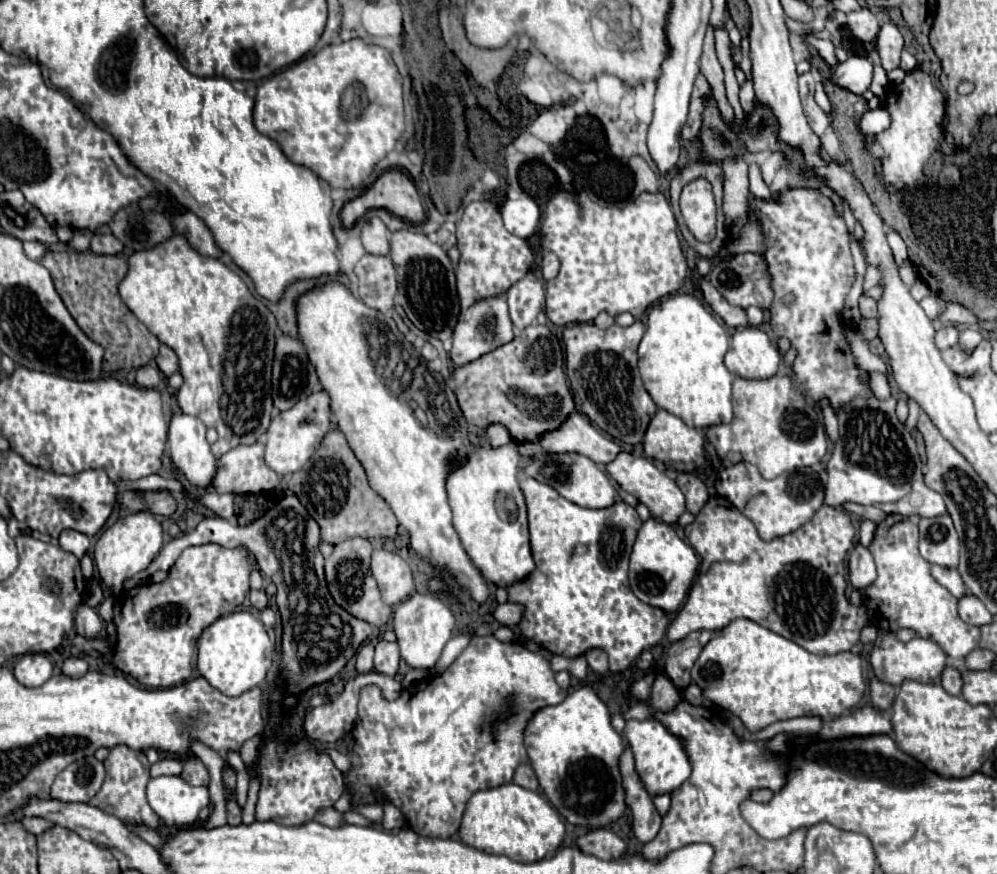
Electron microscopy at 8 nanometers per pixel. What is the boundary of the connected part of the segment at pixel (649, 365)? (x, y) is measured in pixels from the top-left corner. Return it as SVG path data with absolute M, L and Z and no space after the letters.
M669 295L661 299L649 313L647 331L639 343L638 369L643 387L651 395L657 407L681 417L689 427L707 429L721 423L731 423L733 407L731 407L731 383L733 375L727 371L723 357L729 349L729 337L725 327L715 319L715 315L695 297L691 295Z

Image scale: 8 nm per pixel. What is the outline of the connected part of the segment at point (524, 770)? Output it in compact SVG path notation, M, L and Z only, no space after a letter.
M525 763L525 765L519 765L519 767L515 769L513 781L515 781L517 785L521 785L521 787L529 789L529 791L539 791L539 783L537 783L537 777L535 777L535 773L533 773L531 765L527 765L527 763Z

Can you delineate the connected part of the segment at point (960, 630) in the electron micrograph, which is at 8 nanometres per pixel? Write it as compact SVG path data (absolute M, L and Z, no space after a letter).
M887 515L887 519L877 525L875 539L869 547L877 565L877 579L863 591L867 599L869 621L881 629L885 625L885 629L889 631L909 627L919 637L935 641L949 657L963 659L977 647L981 631L979 627L959 619L957 599L949 595L949 591L945 591L945 587L941 587L929 575L929 563L919 555L917 549L919 541L917 523L919 523L917 515L911 517Z

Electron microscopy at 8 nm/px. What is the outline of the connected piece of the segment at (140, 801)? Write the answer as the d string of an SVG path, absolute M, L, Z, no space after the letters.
M117 745L111 749L109 757L105 759L105 783L99 789L99 793L89 801L95 807L101 807L103 811L109 811L111 815L117 815L123 823L145 823L151 829L157 829L161 825L161 819L157 813L149 807L145 799L145 785L151 779L149 777L149 761L143 751L135 751L127 745Z

